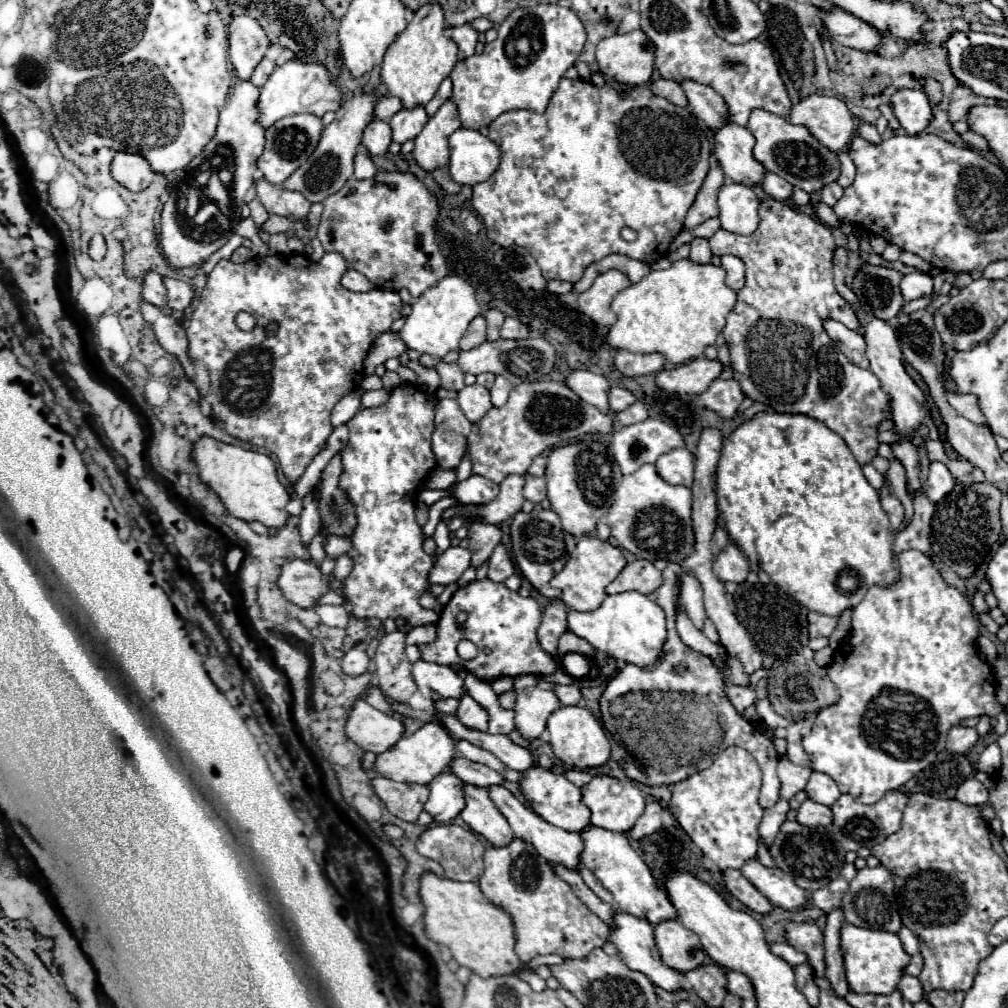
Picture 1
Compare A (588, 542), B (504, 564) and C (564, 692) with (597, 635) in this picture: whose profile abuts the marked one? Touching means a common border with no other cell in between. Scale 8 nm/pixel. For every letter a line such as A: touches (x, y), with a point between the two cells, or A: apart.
A: touches (591, 609)
B: apart
C: apart

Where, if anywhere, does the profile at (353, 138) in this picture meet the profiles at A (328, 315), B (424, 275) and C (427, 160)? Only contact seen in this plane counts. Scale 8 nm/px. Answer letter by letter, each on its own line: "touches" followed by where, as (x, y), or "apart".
A: apart
B: touches (340, 188)
C: apart

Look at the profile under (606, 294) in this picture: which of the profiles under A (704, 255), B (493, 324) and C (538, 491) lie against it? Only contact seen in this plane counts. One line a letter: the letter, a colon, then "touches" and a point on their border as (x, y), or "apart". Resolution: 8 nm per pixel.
A: apart
B: apart
C: apart

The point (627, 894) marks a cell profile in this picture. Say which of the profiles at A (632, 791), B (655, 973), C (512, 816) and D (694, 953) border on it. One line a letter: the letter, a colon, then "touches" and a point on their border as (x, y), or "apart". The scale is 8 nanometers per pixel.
A: touches (609, 829)
B: touches (634, 916)
C: touches (582, 850)
D: touches (665, 920)

